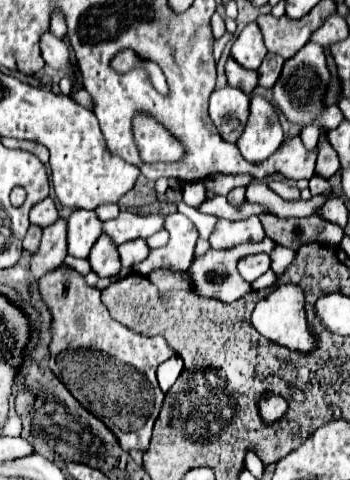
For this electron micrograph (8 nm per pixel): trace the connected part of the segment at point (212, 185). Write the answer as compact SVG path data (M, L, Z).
M236 174L236 176L214 176L210 180L206 180L206 190L212 190L216 194L226 196L230 190L242 186L246 188L252 182L252 176L244 176L244 174Z

